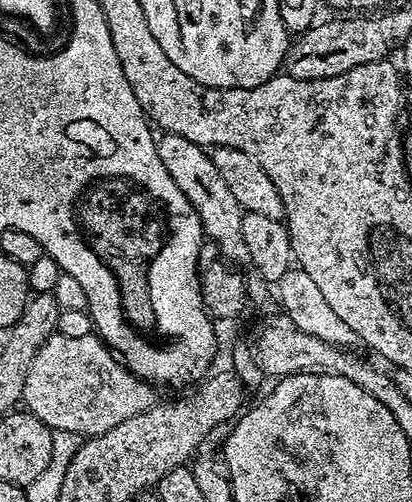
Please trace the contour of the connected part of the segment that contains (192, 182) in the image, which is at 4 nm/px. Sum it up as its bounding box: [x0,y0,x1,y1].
[157,133,251,267]

